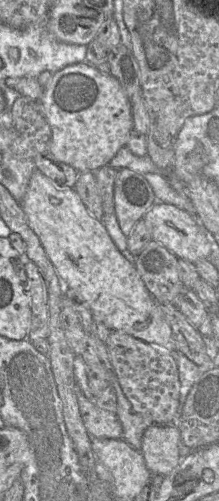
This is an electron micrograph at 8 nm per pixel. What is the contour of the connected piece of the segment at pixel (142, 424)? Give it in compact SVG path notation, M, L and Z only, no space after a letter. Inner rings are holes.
M117 376L114 377L113 387L117 396L117 417L123 428L123 439L135 450L140 451L144 431L152 425L150 420L134 411L131 403L124 395Z

